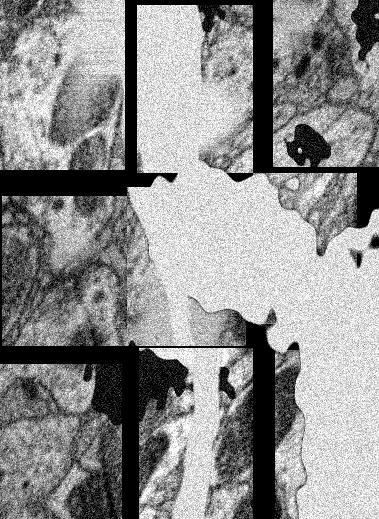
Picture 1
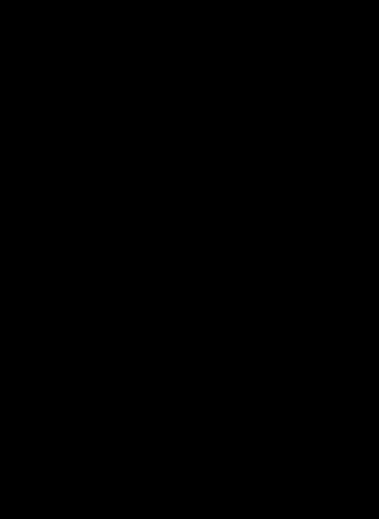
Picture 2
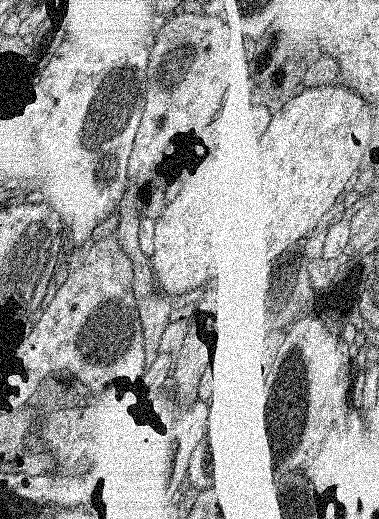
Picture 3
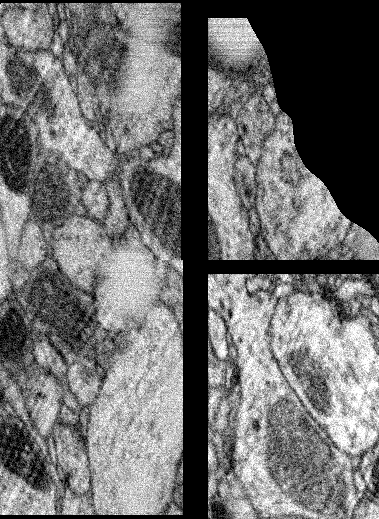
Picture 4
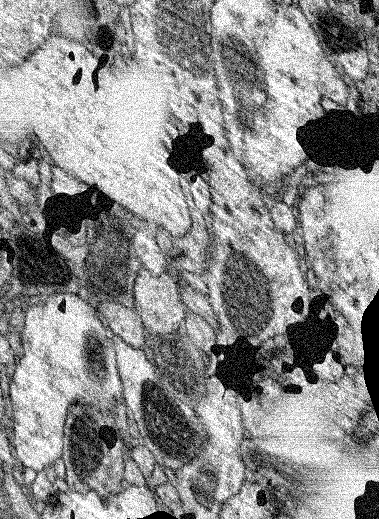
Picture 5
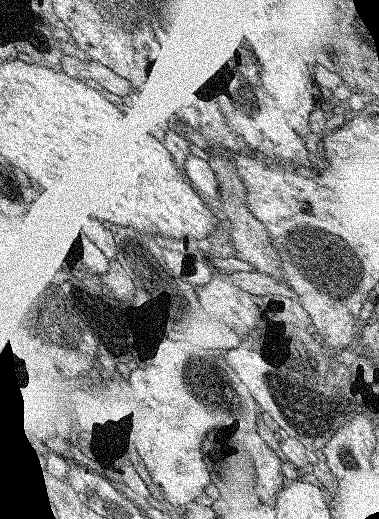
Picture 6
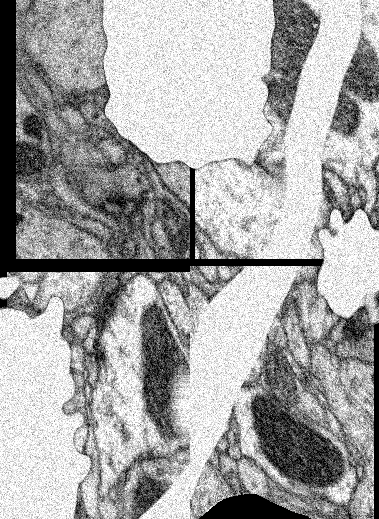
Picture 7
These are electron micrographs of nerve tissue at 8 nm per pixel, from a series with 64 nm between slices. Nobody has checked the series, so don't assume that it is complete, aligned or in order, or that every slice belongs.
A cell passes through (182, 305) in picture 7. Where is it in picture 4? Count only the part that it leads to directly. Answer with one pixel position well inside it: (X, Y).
(32, 250)

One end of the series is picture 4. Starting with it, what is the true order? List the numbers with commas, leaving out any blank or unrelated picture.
4, 5, 6, 3, 1, 7

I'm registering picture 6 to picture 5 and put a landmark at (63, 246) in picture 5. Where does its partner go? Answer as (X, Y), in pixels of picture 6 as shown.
(123, 301)

